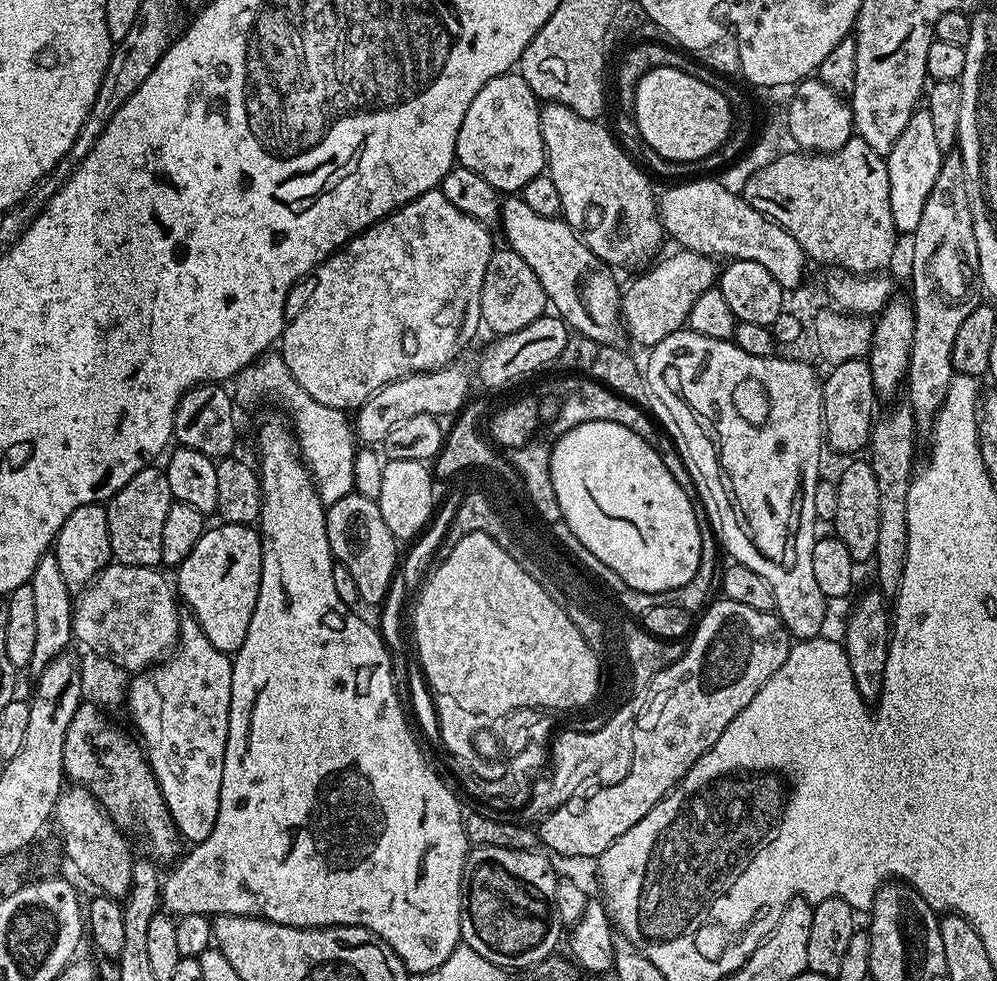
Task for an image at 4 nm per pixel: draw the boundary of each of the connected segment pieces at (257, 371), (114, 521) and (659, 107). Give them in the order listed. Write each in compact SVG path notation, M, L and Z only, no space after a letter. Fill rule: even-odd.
M265 353L253 361L234 378L234 398L239 407L254 406L272 398L289 412L300 447L301 459L307 465L316 483L316 492L327 508L349 495L354 489L354 464L357 447L349 415L341 408L322 406L294 381L294 376L281 353ZM242 405L242 406L241 406ZM348 416L348 418L347 418Z
M160 466L138 470L138 474L134 474L134 478L130 478L130 482L126 482L126 486L122 486L122 490L107 501L110 546L115 563L147 568L156 568L160 564L162 525L173 503L170 482Z
M683 67L650 69L637 83L634 110L647 147L677 163L706 159L726 144L734 129L734 109L726 96Z

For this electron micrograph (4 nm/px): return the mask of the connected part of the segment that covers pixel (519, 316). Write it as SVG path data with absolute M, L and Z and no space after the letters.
M511 250L493 251L486 266L486 278L482 278L480 295L480 318L485 329L496 332L497 337L514 334L539 316L545 315L549 307L548 295L542 290L542 282L517 252Z

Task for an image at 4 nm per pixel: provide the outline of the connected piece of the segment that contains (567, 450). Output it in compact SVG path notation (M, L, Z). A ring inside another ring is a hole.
M588 421L574 426L569 432L559 437L551 447L550 478L553 479L554 504L560 507L560 512L564 515L563 523L567 525L568 530L574 534L574 538L586 550L590 550L595 558L601 559L606 566L622 578L623 582L626 582L628 589L653 594L672 592L676 588L686 586L686 582L690 582L690 578L694 578L694 574L698 574L698 566L702 558L702 546L706 542L706 536L700 533L701 517L698 515L697 505L694 503L693 497L688 496L686 490L682 490L682 486L678 486L678 482L674 482L674 474L670 474L670 470L666 470L666 462L662 462L662 458L652 449L651 444L640 438L638 434L634 434L632 430L627 429L624 424Z

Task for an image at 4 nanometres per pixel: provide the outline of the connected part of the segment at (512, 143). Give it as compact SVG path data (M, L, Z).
M519 71L490 78L490 82L474 94L474 102L470 102L466 118L462 118L456 143L459 167L474 170L474 174L486 178L486 182L501 194L519 193L530 178L545 171L548 162L548 151L542 138L541 107L541 101L534 90L526 86Z

